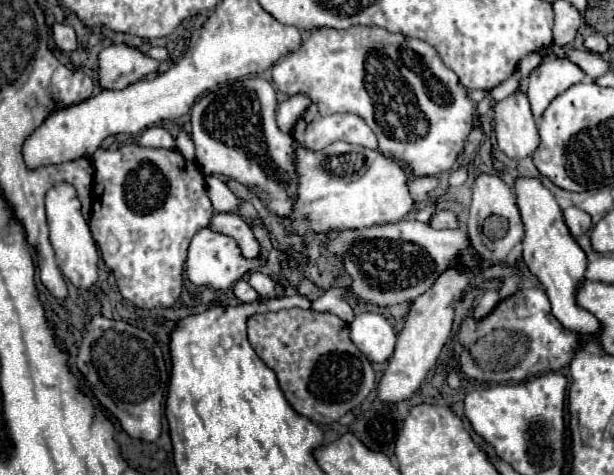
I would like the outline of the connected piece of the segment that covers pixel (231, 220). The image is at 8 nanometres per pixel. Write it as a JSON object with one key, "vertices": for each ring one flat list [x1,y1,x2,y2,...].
{"vertices":[[216,213,210,219,208,227,212,231,216,231,216,233,232,237,238,243,238,247,242,251,242,257,246,257,246,259,258,259,258,255,260,255,260,243,256,241,252,229,246,225,246,221,240,215]]}

